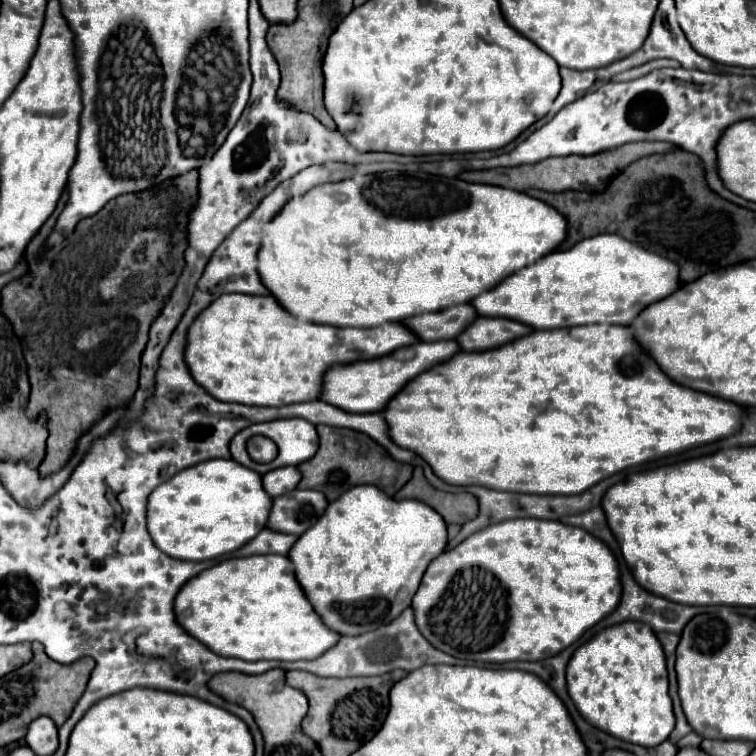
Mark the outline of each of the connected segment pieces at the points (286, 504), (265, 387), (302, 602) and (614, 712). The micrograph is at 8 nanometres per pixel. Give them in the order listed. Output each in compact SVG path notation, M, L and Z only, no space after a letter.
M290 491L288 495L272 499L268 529L288 535L302 535L322 517L326 507L328 501L320 491Z
M226 293L220 299L214 299L192 323L186 337L184 361L194 375L194 381L206 389L212 397L220 401L234 401L242 405L264 405L264 407L282 407L290 403L314 401L320 397L322 375L334 363L352 363L368 361L382 355L390 355L394 349L416 343L418 337L406 327L398 325L378 325L372 329L338 329L330 325L306 323L290 315L272 295L242 295Z
M282 555L232 557L204 569L178 591L176 623L210 651L244 661L316 659L340 639L312 611L302 593L290 559Z
M624 621L598 631L574 651L566 667L566 681L582 717L622 741L656 747L670 737L676 725L668 695L666 655L646 623Z

